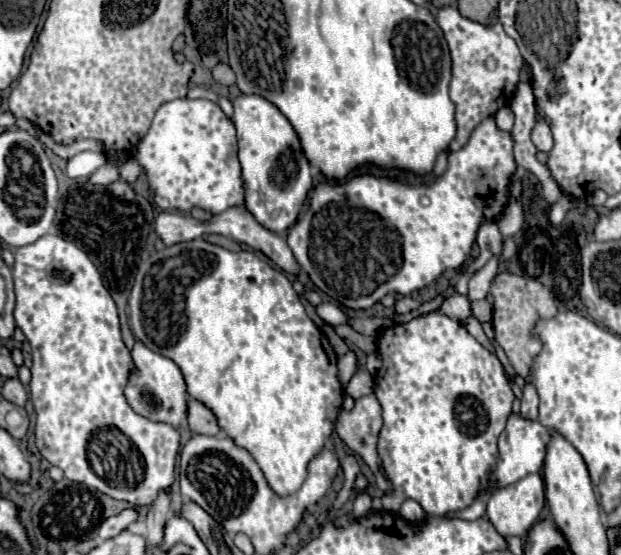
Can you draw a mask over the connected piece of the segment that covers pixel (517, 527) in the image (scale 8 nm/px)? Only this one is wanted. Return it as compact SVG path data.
M532 473L526 475L524 479L504 487L504 489L496 489L490 499L488 499L488 509L486 515L490 519L490 523L494 525L494 529L500 535L518 535L524 537L528 533L528 529L536 523L536 519L540 517L542 509L544 509L544 481L540 473Z

